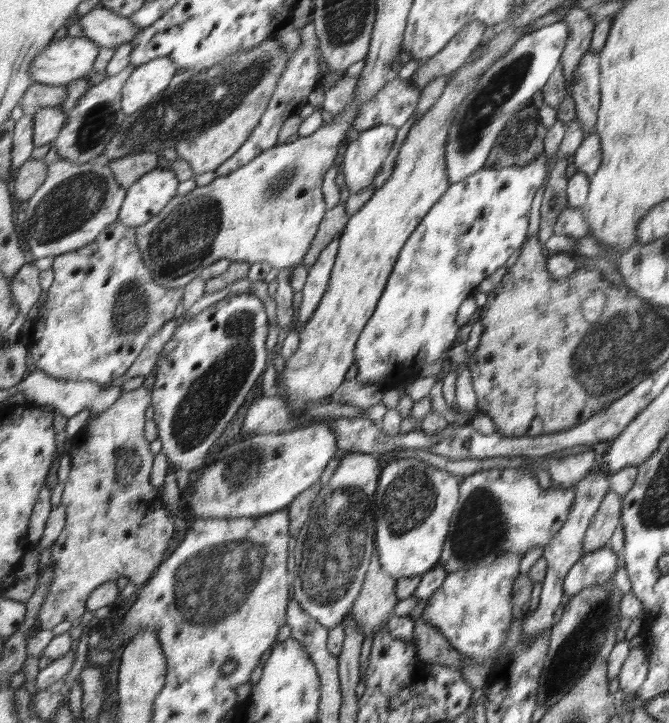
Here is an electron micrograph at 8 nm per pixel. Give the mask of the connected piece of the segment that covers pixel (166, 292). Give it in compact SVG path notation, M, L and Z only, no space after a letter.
M120 221L92 244L57 256L53 269L56 280L41 308L36 333L28 348L37 369L55 378L97 380L105 385L124 376L140 358L152 336L176 316L178 306L185 298L185 289L166 287L158 281L155 271L144 260L137 228L125 226Z

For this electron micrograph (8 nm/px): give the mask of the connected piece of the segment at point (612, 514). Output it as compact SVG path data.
M608 490L604 501L600 503L598 511L590 521L585 532L582 548L585 554L607 546L616 526L621 522L621 497Z

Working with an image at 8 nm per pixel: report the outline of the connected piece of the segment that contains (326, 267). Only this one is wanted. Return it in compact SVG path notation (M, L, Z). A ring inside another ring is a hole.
M340 235L328 243L328 246L320 252L316 262L309 267L307 279L301 290L301 305L297 308L300 324L307 324L319 308L320 301L327 292L330 284L331 270L338 258Z

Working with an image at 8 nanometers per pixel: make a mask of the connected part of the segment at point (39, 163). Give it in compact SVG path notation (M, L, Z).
M30 159L14 178L16 196L20 201L30 200L44 186L49 177L49 166L45 159Z

